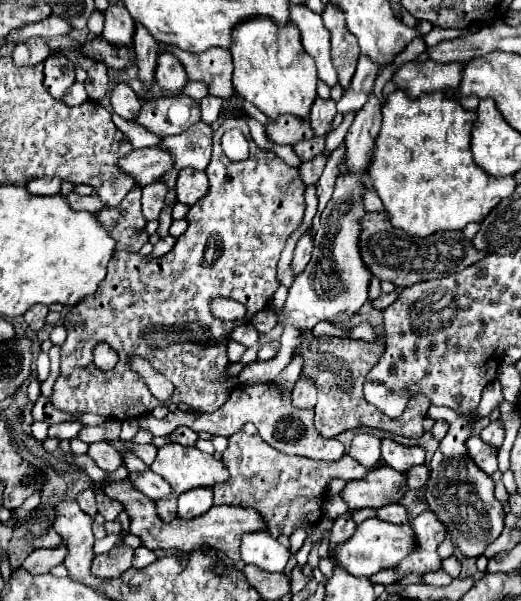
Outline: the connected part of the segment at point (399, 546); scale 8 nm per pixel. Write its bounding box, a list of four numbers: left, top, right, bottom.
[333,518,415,578]

